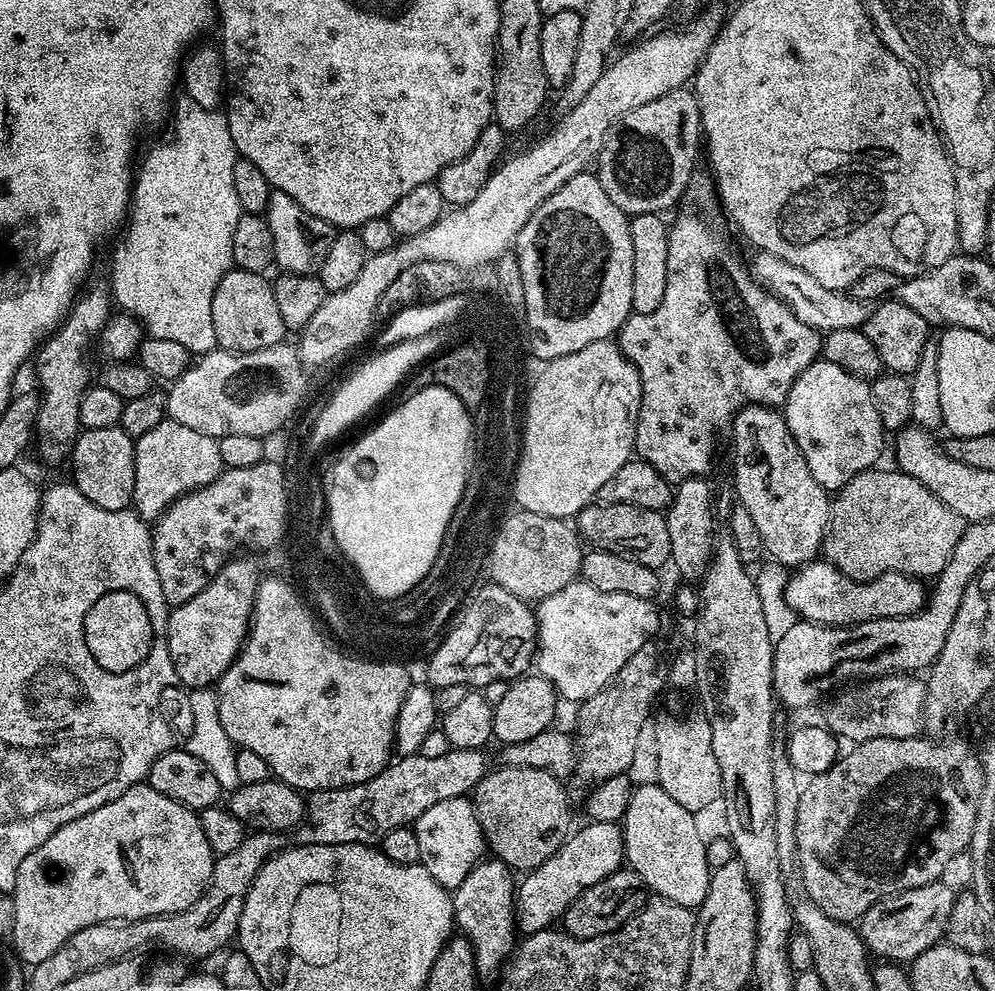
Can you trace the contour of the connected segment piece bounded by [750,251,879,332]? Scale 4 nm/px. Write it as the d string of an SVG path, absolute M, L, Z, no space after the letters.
M759 251L754 255L756 256L752 264L750 262L750 268L756 282L787 305L800 322L815 328L816 331L829 332L834 329L863 327L879 304L877 300L855 299L839 289L824 287L800 267L791 266L784 259L770 255L769 252Z

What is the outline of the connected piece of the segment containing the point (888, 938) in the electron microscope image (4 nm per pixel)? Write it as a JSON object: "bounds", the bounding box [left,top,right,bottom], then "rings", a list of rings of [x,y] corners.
{"bounds":[858,882,957,962],"rings":[[[939,882],[918,886],[894,896],[885,896],[870,906],[858,921],[858,931],[869,953],[877,952],[888,962],[911,962],[927,948],[945,939],[948,919],[952,917],[952,907],[956,903],[957,893],[950,886]]]}

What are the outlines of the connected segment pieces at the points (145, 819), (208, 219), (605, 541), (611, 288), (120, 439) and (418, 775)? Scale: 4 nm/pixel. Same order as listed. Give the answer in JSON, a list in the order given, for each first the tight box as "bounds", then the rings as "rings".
[{"bounds":[10,782,214,966],"rings":[[[147,782],[135,784],[130,790],[118,794],[118,798],[98,806],[98,810],[94,810],[90,814],[82,814],[82,818],[74,818],[74,822],[66,822],[57,832],[50,834],[50,838],[46,838],[46,842],[42,842],[42,846],[38,846],[38,850],[34,850],[30,854],[26,854],[26,858],[22,858],[22,866],[18,866],[16,881],[10,893],[14,902],[14,930],[10,937],[10,943],[16,947],[15,955],[25,965],[35,966],[38,962],[46,962],[46,958],[50,958],[50,954],[54,954],[54,950],[58,950],[58,946],[62,946],[62,942],[66,942],[66,938],[78,934],[78,930],[86,930],[86,926],[148,920],[152,916],[169,916],[175,912],[186,910],[190,906],[194,906],[194,902],[198,902],[198,898],[206,890],[212,877],[213,863],[214,857],[210,850],[210,842],[206,842],[206,834],[202,834],[199,815],[193,809],[174,802],[174,798],[166,798],[166,794],[158,794],[158,790],[154,790]]]},{"bounds":[110,98,240,354],"rings":[[[181,98],[176,104],[176,121],[172,124],[172,140],[165,144],[156,144],[144,156],[144,161],[139,161],[134,172],[134,183],[132,185],[132,198],[126,217],[126,223],[119,237],[120,245],[112,256],[112,284],[110,283],[110,295],[115,307],[121,313],[136,317],[140,321],[141,329],[151,339],[167,338],[169,342],[178,342],[186,346],[189,354],[203,354],[211,352],[217,347],[214,338],[214,314],[212,303],[214,302],[214,290],[218,290],[218,282],[233,267],[232,251],[234,250],[234,226],[238,226],[240,217],[240,203],[238,194],[234,194],[234,162],[238,158],[234,138],[230,138],[230,126],[228,117],[223,111],[210,108],[199,108],[192,100]]]},{"bounds":[575,502,671,570],"rings":[[[593,502],[583,508],[575,517],[575,527],[592,548],[601,548],[607,552],[627,554],[640,564],[657,570],[671,561],[670,530],[664,512],[655,512],[649,508],[639,508],[633,504],[605,504]]]},{"bounds":[514,170,634,361],"rings":[[[585,170],[579,172],[574,178],[567,180],[558,190],[554,190],[554,194],[550,194],[548,198],[542,201],[534,210],[534,214],[530,214],[526,226],[522,226],[522,230],[518,234],[514,245],[514,257],[518,262],[518,269],[521,271],[525,308],[524,319],[527,321],[528,328],[532,332],[536,352],[539,352],[541,356],[545,356],[548,361],[577,352],[582,346],[588,346],[590,342],[598,342],[599,340],[615,337],[619,333],[620,327],[626,322],[626,318],[632,315],[634,245],[630,242],[629,219],[629,213],[623,212],[618,206],[614,206],[614,202],[610,202],[610,194],[606,194],[606,190],[602,190],[602,182],[599,175]]]},{"bounds":[70,427,135,510],"rings":[[[120,427],[83,429],[70,453],[71,483],[79,492],[86,494],[86,498],[90,498],[94,506],[102,506],[102,510],[131,509],[135,457],[133,437],[128,436]]]},{"bounds":[298,748,490,845],"rings":[[[458,748],[449,750],[442,758],[426,758],[419,754],[400,756],[366,782],[345,788],[327,788],[324,792],[313,792],[307,797],[306,815],[298,829],[299,843],[379,845],[380,840],[386,838],[386,834],[390,834],[390,830],[415,825],[419,816],[430,806],[434,806],[434,802],[468,796],[475,789],[476,783],[484,777],[485,772],[489,771],[490,763],[488,764],[484,754],[478,748]]]}]

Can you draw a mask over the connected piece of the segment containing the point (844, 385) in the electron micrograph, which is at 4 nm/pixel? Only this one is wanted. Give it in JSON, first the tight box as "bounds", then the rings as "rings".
{"bounds":[782,358,886,489],"rings":[[[818,358],[809,368],[802,370],[782,405],[782,411],[790,426],[790,434],[794,434],[794,442],[798,442],[798,450],[802,450],[802,458],[806,458],[806,466],[810,466],[810,474],[814,474],[826,489],[842,489],[859,472],[869,471],[884,448],[886,433],[878,418],[878,410],[874,410],[871,383],[860,380],[854,373],[842,370],[842,366],[829,360]]]}

